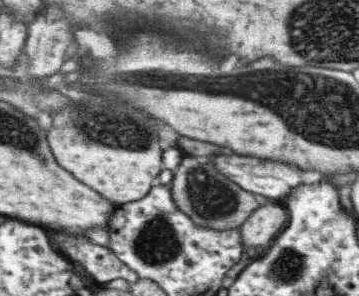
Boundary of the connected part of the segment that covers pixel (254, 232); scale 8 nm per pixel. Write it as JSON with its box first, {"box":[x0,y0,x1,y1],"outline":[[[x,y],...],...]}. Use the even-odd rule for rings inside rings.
{"box":[238,202,287,249],"outline":[[[261,202],[259,209],[251,213],[250,217],[247,217],[238,228],[243,243],[249,248],[262,246],[267,249],[285,221],[287,221],[287,215],[281,207]]]}

